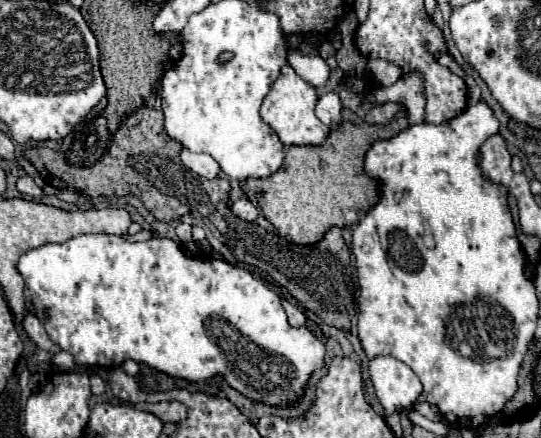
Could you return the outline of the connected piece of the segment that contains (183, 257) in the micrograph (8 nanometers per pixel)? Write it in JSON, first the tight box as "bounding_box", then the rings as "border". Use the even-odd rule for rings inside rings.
{"bounding_box":[18,233,324,407],"border":[[[96,233],[96,235],[78,235],[72,237],[64,243],[48,243],[42,245],[38,249],[32,249],[28,253],[24,253],[18,261],[18,271],[26,281],[30,299],[34,303],[34,307],[44,307],[44,329],[50,335],[50,339],[60,345],[64,351],[68,351],[74,361],[78,365],[100,365],[100,367],[120,367],[126,359],[134,359],[136,363],[146,363],[162,373],[168,373],[172,377],[182,377],[188,381],[206,381],[214,375],[226,377],[228,385],[232,389],[236,389],[238,393],[242,393],[244,397],[256,401],[256,403],[264,403],[270,407],[290,407],[296,405],[308,385],[308,379],[314,371],[322,369],[324,365],[324,343],[306,327],[292,327],[286,319],[286,313],[282,309],[280,297],[268,289],[262,281],[254,279],[246,269],[240,269],[236,265],[230,265],[222,259],[200,259],[196,255],[188,255],[186,249],[168,239],[168,237],[152,237],[148,241],[136,241],[130,243],[120,235],[106,235],[106,233]]]}

